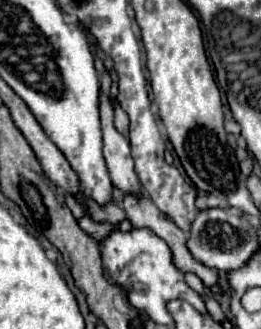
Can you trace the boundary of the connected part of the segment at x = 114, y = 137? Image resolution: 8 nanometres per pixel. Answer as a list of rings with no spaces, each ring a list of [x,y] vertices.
[[[100,93],[100,121],[102,121],[104,159],[108,163],[108,173],[112,177],[112,183],[120,187],[124,193],[138,193],[140,181],[134,171],[134,161],[130,157],[130,143],[122,133],[116,131],[112,119],[114,111],[110,97]]]

